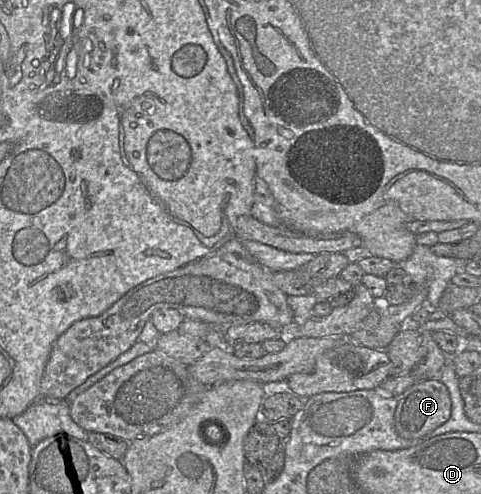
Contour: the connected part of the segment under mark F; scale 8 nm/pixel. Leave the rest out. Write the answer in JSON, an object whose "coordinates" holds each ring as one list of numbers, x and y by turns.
{"coordinates":[[437,378,415,382,397,397,395,429,402,438,419,441,448,421,451,409,452,402,448,389]]}

